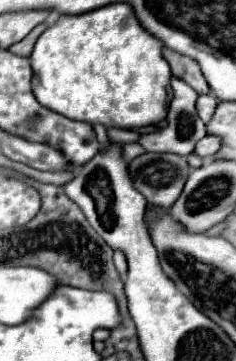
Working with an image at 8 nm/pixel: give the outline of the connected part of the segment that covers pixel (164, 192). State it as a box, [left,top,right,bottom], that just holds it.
[128,153,188,207]

